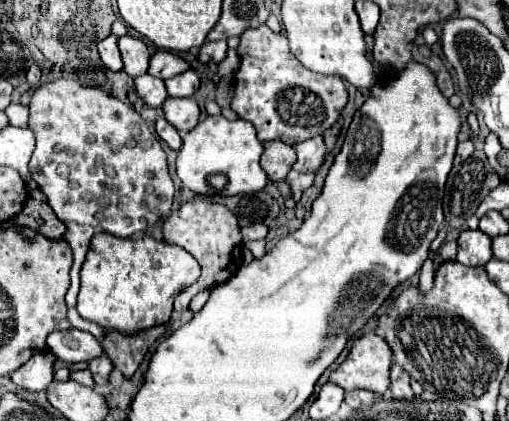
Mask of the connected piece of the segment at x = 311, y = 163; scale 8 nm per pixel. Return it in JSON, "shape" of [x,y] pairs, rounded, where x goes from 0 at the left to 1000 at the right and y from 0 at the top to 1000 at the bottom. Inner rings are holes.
{"shape":[[[611,328],[603,337],[587,337],[580,356],[583,356],[583,385],[576,399],[583,409],[619,409],[635,390],[639,371],[635,328]]]}

